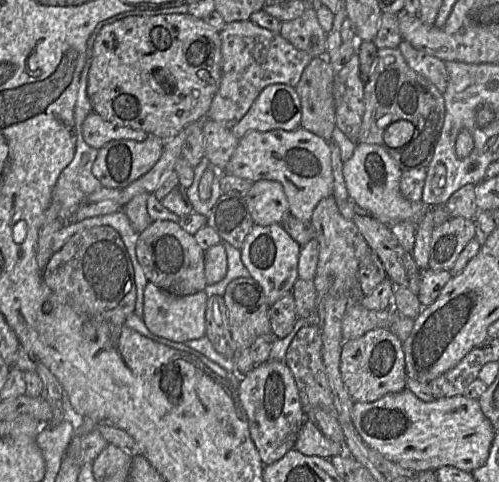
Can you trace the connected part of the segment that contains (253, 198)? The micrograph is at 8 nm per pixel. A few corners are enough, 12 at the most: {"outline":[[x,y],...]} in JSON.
{"outline":[[278,181],[253,182],[245,200],[255,225],[280,224],[289,202]]}

